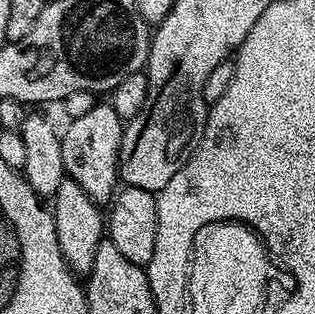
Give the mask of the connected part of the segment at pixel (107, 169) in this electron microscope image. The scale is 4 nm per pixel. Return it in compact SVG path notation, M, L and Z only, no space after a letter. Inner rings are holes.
M98 104L94 108L90 108L90 112L71 119L67 125L68 127L63 127L60 136L60 143L62 144L62 164L64 165L65 175L74 179L82 188L82 192L86 192L86 196L90 196L90 200L94 200L98 204L111 203L118 189L120 145L122 144L125 123L118 116L118 112L114 112L112 105Z

